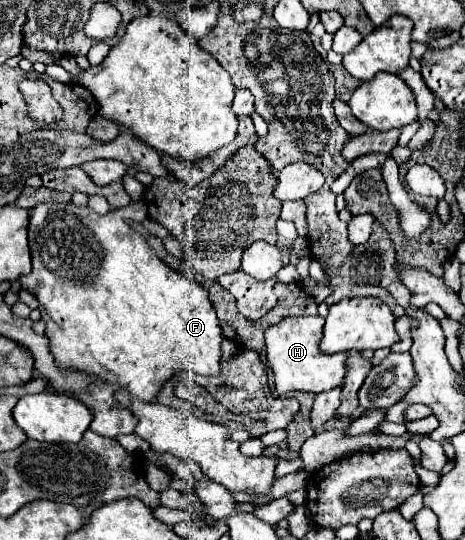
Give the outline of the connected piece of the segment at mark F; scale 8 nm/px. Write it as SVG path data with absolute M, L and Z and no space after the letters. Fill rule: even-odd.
M143 201L131 202L126 208L120 208L116 212L108 212L104 216L92 212L90 208L78 208L72 202L66 202L66 204L42 204L42 206L38 206L36 210L30 212L30 228L28 228L30 254L32 254L32 272L20 278L22 288L28 290L30 294L34 294L38 298L38 302L40 302L40 308L45 310L41 311L42 319L46 323L45 335L50 340L50 350L54 354L56 364L62 370L74 370L74 372L82 370L82 374L88 374L90 378L94 378L94 382L88 384L86 390L82 388L82 390L74 392L74 394L78 396L78 400L88 404L88 408L94 414L90 430L94 430L96 434L106 436L106 438L116 438L120 434L132 434L136 424L138 424L138 420L132 416L132 410L122 406L122 404L118 404L118 400L114 398L118 390L126 390L132 396L142 398L142 400L156 400L156 394L160 392L164 382L170 380L178 370L192 370L196 374L212 374L214 376L214 374L220 372L220 358L222 358L220 344L222 344L224 336L222 336L216 312L214 312L214 308L212 308L212 304L208 300L208 292L196 280L192 280L192 278L188 278L184 274L174 272L162 260L158 260L156 252L148 246L144 236L140 236L136 230L132 230L124 222L124 220L132 220L132 218L144 218L144 220L148 218L148 209Z

